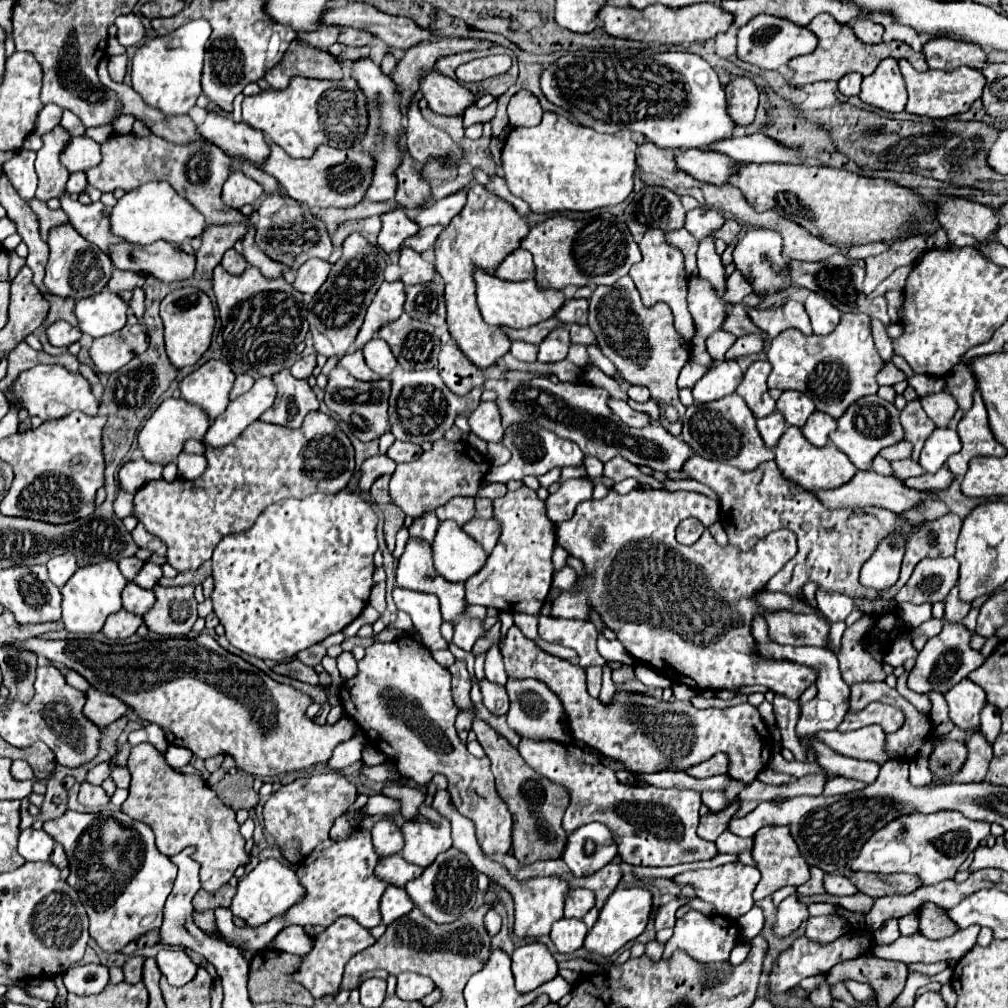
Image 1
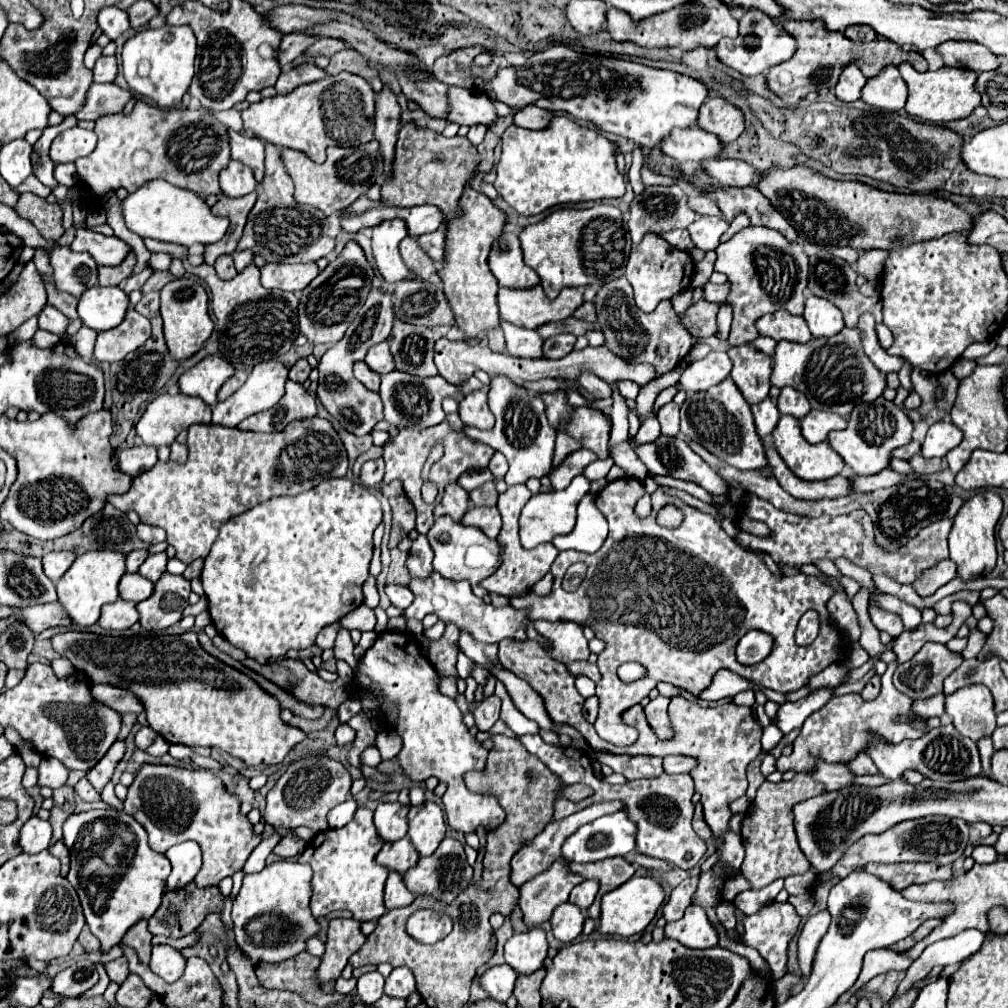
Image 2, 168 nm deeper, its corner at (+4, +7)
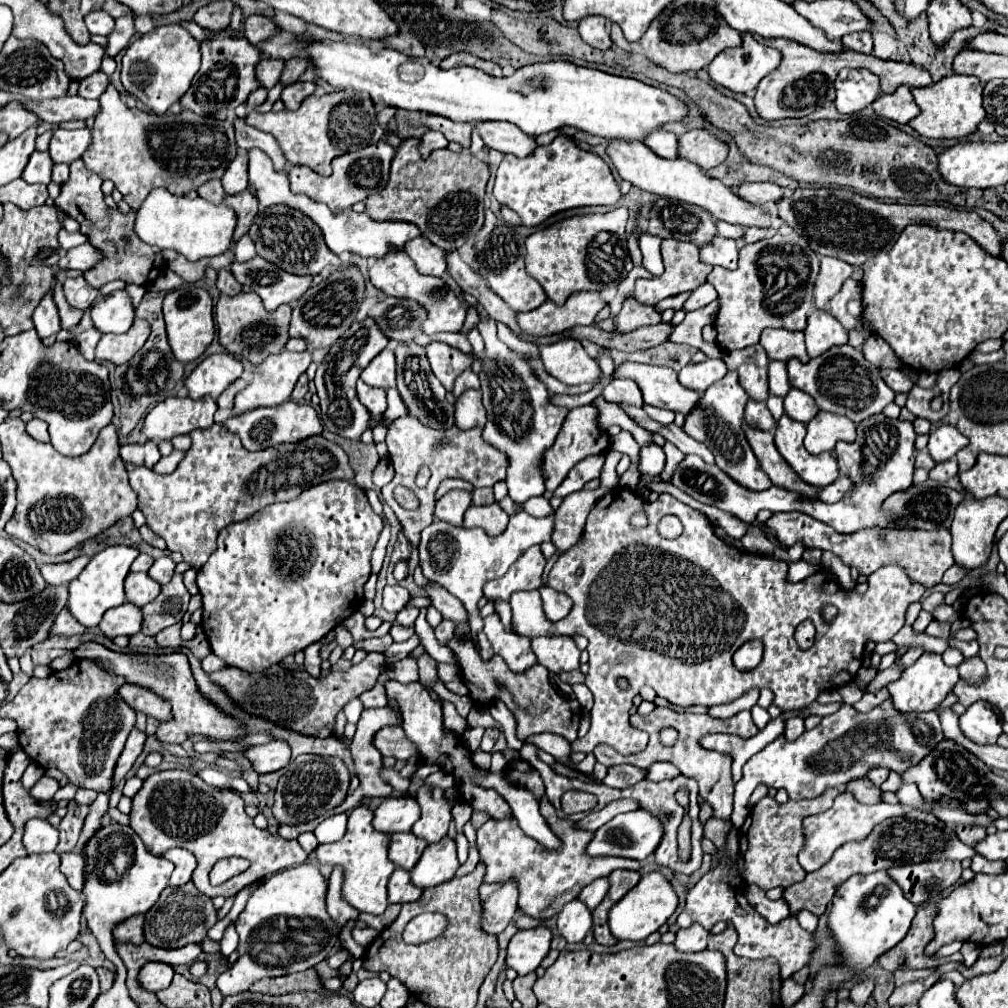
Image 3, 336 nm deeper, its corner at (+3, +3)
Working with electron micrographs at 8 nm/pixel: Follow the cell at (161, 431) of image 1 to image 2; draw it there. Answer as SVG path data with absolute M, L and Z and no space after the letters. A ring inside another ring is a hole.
M158 395L144 411L144 415L140 417L140 421L136 423L136 431L142 437L142 441L146 445L152 447L162 447L162 445L172 445L176 435L184 429L188 429L194 423L210 423L212 421L212 407L206 405L202 399L196 397L188 397L188 395Z

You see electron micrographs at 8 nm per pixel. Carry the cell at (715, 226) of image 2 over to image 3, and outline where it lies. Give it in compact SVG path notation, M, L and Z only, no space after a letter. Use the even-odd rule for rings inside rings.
M715 235L711 243L699 247L701 261L709 265L721 265L727 269L737 267L737 243L733 239Z

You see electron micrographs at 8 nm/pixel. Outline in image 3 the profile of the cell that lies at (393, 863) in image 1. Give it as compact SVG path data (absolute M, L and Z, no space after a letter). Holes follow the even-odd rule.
M393 833L391 835L391 847L389 847L389 859L405 869L411 871L415 867L415 863L419 861L419 857L425 851L425 841L421 841L419 837L413 837L413 833Z

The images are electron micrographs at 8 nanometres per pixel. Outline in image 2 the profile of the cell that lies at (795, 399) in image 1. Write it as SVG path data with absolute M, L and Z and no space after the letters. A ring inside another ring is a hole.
M784 387L778 397L778 411L782 415L792 415L796 419L802 419L810 411L810 403L804 397L804 393L796 391L794 387Z

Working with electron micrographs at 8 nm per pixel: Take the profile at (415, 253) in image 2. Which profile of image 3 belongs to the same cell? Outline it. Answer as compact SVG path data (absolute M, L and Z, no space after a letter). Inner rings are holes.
M415 237L413 241L407 241L405 253L413 259L423 275L441 277L445 273L445 251L433 245L429 239Z

